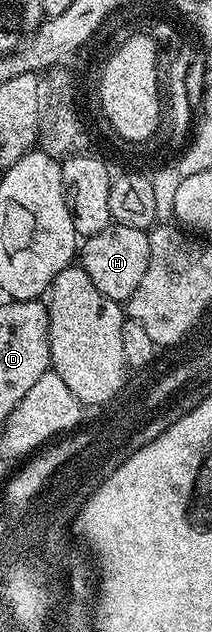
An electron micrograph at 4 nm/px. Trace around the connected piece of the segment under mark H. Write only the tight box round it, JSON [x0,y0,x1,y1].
[80,223,150,303]

